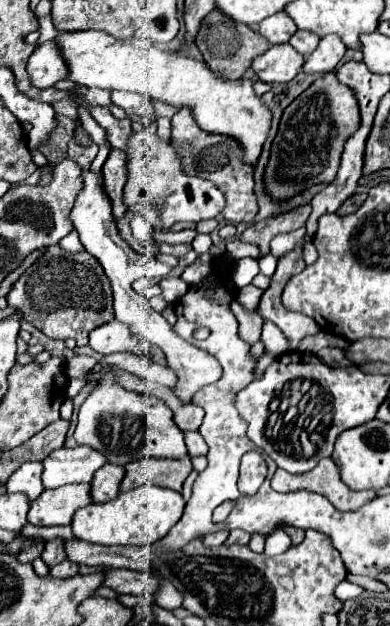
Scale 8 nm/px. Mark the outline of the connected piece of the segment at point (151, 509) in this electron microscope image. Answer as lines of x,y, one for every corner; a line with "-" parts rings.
141,485
107,503
91,503
73,517
73,535
77,539
99,545
153,545
161,541
169,529
181,519
185,499
181,493
157,485

